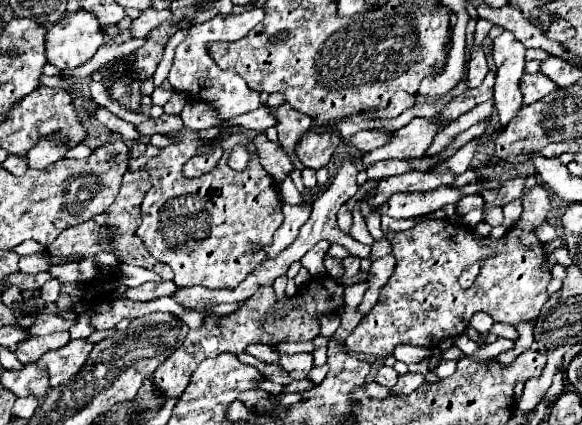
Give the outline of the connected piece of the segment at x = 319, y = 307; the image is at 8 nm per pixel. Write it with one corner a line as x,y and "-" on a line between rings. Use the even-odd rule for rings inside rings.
327,273
313,277
307,285
301,287
301,293
297,293
293,297
285,295
283,301
277,299
273,287
259,287
237,311
233,311
229,315
207,315
203,319
203,325
197,331
187,333
183,347
179,347
165,363
159,365
159,371
155,371
155,375
153,375
155,387
159,391
163,391
167,397
179,397
185,391
197,365
207,357
215,357
225,351
239,355
251,343
277,345
281,341
311,341
311,339
315,339
319,335
319,327
321,327
319,317
333,315
343,309
343,303
345,303
343,289
345,287
-
289,305
295,307
295,311
289,311
283,319
277,319
277,315

